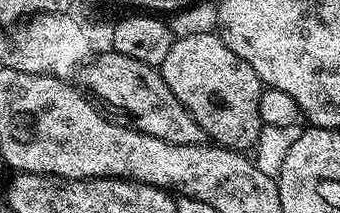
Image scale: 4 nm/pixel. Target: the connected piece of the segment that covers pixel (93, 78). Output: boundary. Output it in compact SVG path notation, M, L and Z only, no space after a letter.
M107 51L102 57L95 56L93 63L94 66L86 73L87 87L106 97L127 101L134 108L133 128L148 135L156 135L156 139L164 139L173 145L200 145L207 140L205 131L182 106L180 99L172 95L168 83L164 83L161 72L155 66L128 59L128 55L113 51Z

